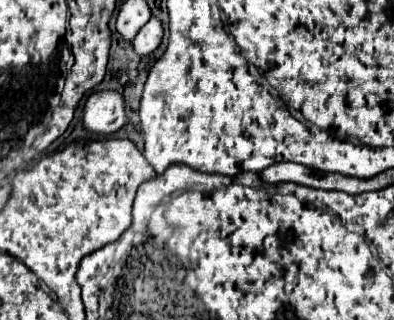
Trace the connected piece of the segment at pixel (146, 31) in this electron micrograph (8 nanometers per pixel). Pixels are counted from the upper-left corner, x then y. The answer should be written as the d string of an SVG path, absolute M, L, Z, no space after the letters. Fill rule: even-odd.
M150 18L146 22L146 26L138 32L138 36L134 38L134 52L140 56L140 58L146 58L150 56L154 50L158 50L158 46L162 44L162 36L164 36L164 28L162 28L162 22L158 18Z

